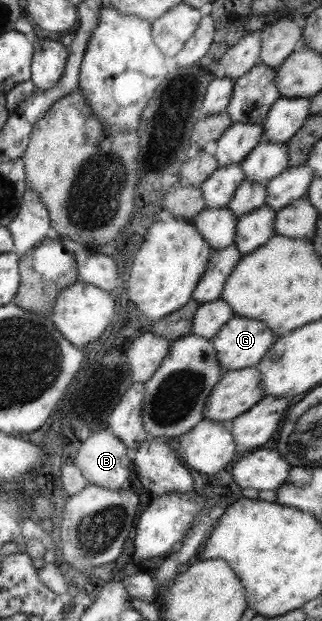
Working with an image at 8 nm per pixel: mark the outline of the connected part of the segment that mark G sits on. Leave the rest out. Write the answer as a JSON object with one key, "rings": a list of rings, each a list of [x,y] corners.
{"rings":[[[233,315],[212,336],[210,343],[224,373],[256,365],[274,339],[273,330],[261,320]]]}

